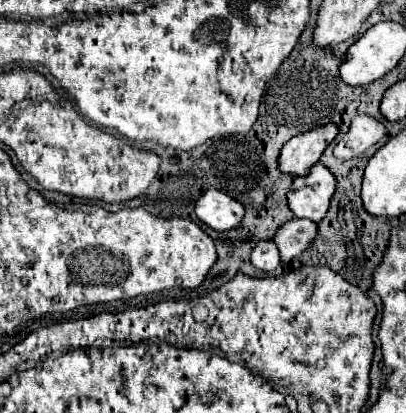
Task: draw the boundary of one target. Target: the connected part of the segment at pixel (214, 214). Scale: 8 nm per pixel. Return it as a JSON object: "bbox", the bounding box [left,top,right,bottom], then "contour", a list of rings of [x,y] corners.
{"bbox":[196,191,244,231],"contour":[[[204,191],[196,201],[196,217],[214,231],[228,231],[244,217],[242,203],[222,191]]]}

